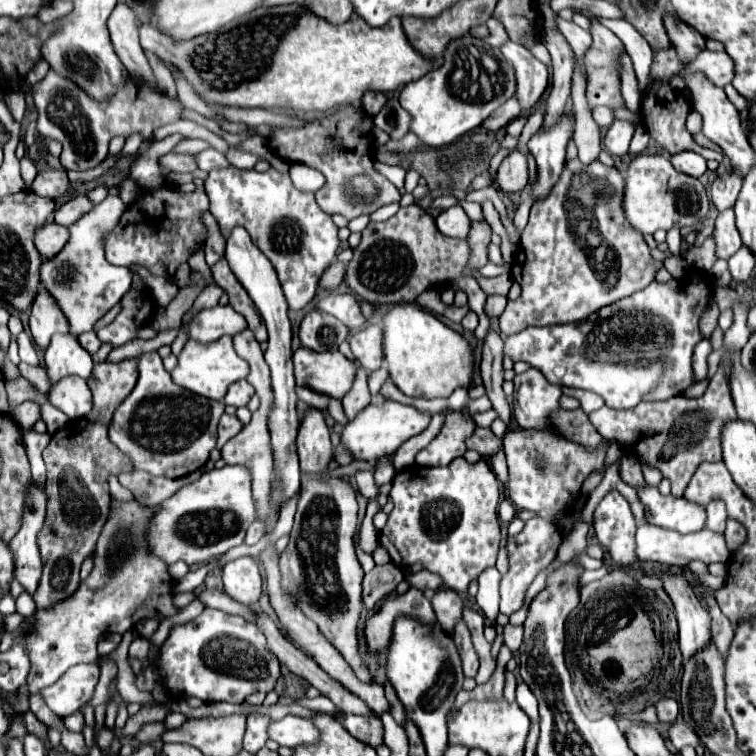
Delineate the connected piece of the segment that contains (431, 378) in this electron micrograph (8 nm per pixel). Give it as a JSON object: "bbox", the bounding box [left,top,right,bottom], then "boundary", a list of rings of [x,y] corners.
{"bbox":[382,303,472,397],"boundary":[[[396,303],[382,315],[384,361],[390,379],[408,397],[448,397],[472,377],[472,349],[468,341],[416,303]]]}

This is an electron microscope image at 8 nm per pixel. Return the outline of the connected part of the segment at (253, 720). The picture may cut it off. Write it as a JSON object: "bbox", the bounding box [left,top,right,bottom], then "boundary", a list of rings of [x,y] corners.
{"bbox":[244,715,270,753],"boundary":[[[248,715],[248,727],[246,727],[246,735],[244,735],[244,749],[248,753],[256,753],[264,747],[266,739],[268,739],[268,735],[266,735],[268,723],[270,723],[268,717]]]}

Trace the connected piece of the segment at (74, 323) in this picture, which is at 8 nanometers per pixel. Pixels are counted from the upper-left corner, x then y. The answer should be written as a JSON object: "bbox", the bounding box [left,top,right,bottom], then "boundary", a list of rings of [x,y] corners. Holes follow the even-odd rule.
{"bbox":[40,195,132,335],"boundary":[[[108,195],[88,215],[84,215],[82,219],[78,219],[76,223],[72,223],[68,227],[70,237],[68,237],[68,243],[64,245],[64,249],[56,257],[52,257],[40,265],[40,281],[44,283],[46,291],[52,293],[56,303],[62,303],[62,311],[72,313],[74,307],[82,307],[82,315],[66,315],[68,323],[70,323],[70,333],[74,333],[74,335],[80,335],[84,331],[92,331],[94,323],[106,311],[110,311],[132,285],[130,269],[128,267],[114,267],[104,257],[106,235],[110,235],[110,231],[114,231],[114,227],[118,225],[118,217],[122,217],[124,211],[126,211],[126,205],[122,203],[122,199]],[[62,267],[64,269],[72,267],[70,279],[66,279],[66,281],[60,275]]]}

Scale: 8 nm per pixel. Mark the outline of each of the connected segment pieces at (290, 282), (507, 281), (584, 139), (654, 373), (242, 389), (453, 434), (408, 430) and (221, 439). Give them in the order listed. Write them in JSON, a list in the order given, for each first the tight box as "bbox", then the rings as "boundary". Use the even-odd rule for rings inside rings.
[{"bbox":[204,167,340,311],"boundary":[[[214,167],[204,181],[204,189],[210,199],[210,213],[216,217],[222,235],[228,237],[230,229],[240,225],[250,233],[254,245],[270,259],[270,263],[274,265],[274,269],[278,273],[278,279],[282,283],[290,309],[296,311],[296,309],[302,309],[306,303],[310,303],[312,297],[316,295],[320,277],[330,267],[330,263],[336,261],[338,245],[340,245],[338,227],[334,225],[332,217],[326,215],[318,207],[314,193],[298,191],[294,187],[290,175],[286,171],[278,171],[274,167],[270,167],[264,173],[242,171],[242,169],[234,169],[234,167]]]},{"bbox":[474,271,512,295],"boundary":[[[476,271],[474,277],[476,277],[476,281],[480,283],[480,287],[484,289],[486,295],[508,295],[508,289],[512,285],[510,275],[498,275],[498,277],[486,279],[486,277],[480,277],[480,273]]]},{"bbox":[572,65,602,165],"boundary":[[[578,65],[572,79],[572,101],[576,111],[574,143],[578,147],[578,159],[584,165],[590,165],[602,151],[602,143],[600,143],[600,127],[594,123],[590,107],[586,103],[586,81],[578,71]]]},{"bbox":[504,271,712,409],"boundary":[[[698,271],[690,273],[690,283],[684,283],[684,291],[678,293],[678,285],[682,287],[682,281],[654,281],[646,289],[600,309],[580,325],[566,323],[554,327],[526,327],[524,331],[506,337],[504,355],[514,363],[530,363],[532,367],[540,369],[542,375],[554,385],[564,383],[564,387],[598,393],[612,409],[632,409],[646,401],[660,383],[666,365],[670,365],[670,385],[666,385],[666,399],[680,395],[694,381],[692,351],[702,339],[698,319],[706,311],[712,291],[710,279]],[[662,351],[668,351],[668,357],[660,357]]]},{"bbox":[224,379,254,407],"boundary":[[[242,379],[242,381],[236,381],[236,383],[230,385],[224,401],[228,405],[234,405],[234,407],[246,407],[252,395],[254,395],[254,387],[248,381]]]},{"bbox":[416,409,474,467],"boundary":[[[448,409],[446,415],[446,423],[440,431],[440,435],[416,455],[416,463],[422,467],[438,467],[438,465],[448,465],[450,461],[454,461],[456,457],[464,455],[466,445],[464,439],[468,435],[472,435],[474,431],[474,423],[468,417],[462,417],[458,411]]]},{"bbox":[342,401,430,461],"boundary":[[[382,401],[382,403],[370,403],[366,409],[362,409],[354,421],[350,421],[342,431],[342,443],[354,453],[360,461],[376,461],[382,455],[394,453],[404,441],[410,437],[422,433],[430,423],[428,411],[418,411],[412,405],[402,405],[396,401]]]},{"bbox":[218,415,242,449],"boundary":[[[222,415],[222,419],[220,419],[220,423],[218,423],[218,449],[222,449],[224,447],[224,443],[228,441],[228,439],[232,439],[238,431],[242,429],[242,423],[238,421],[238,417],[236,415]]]}]

